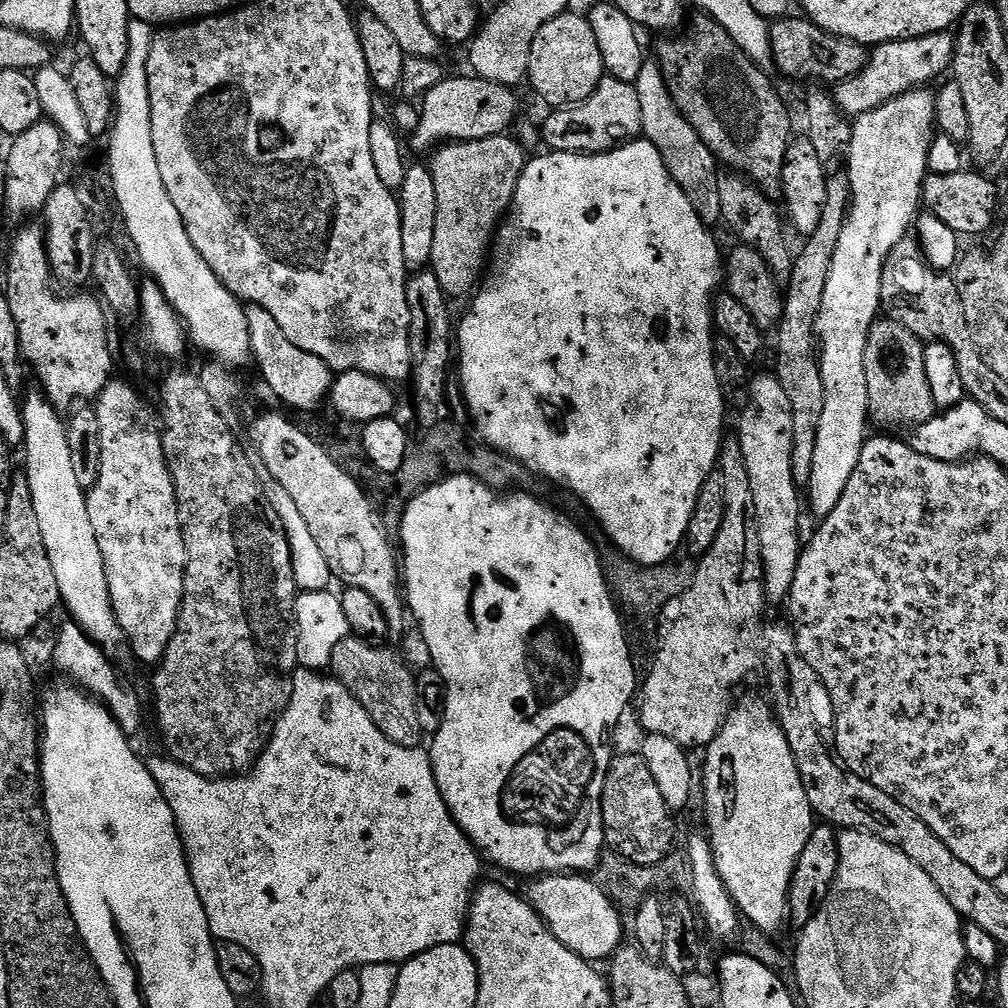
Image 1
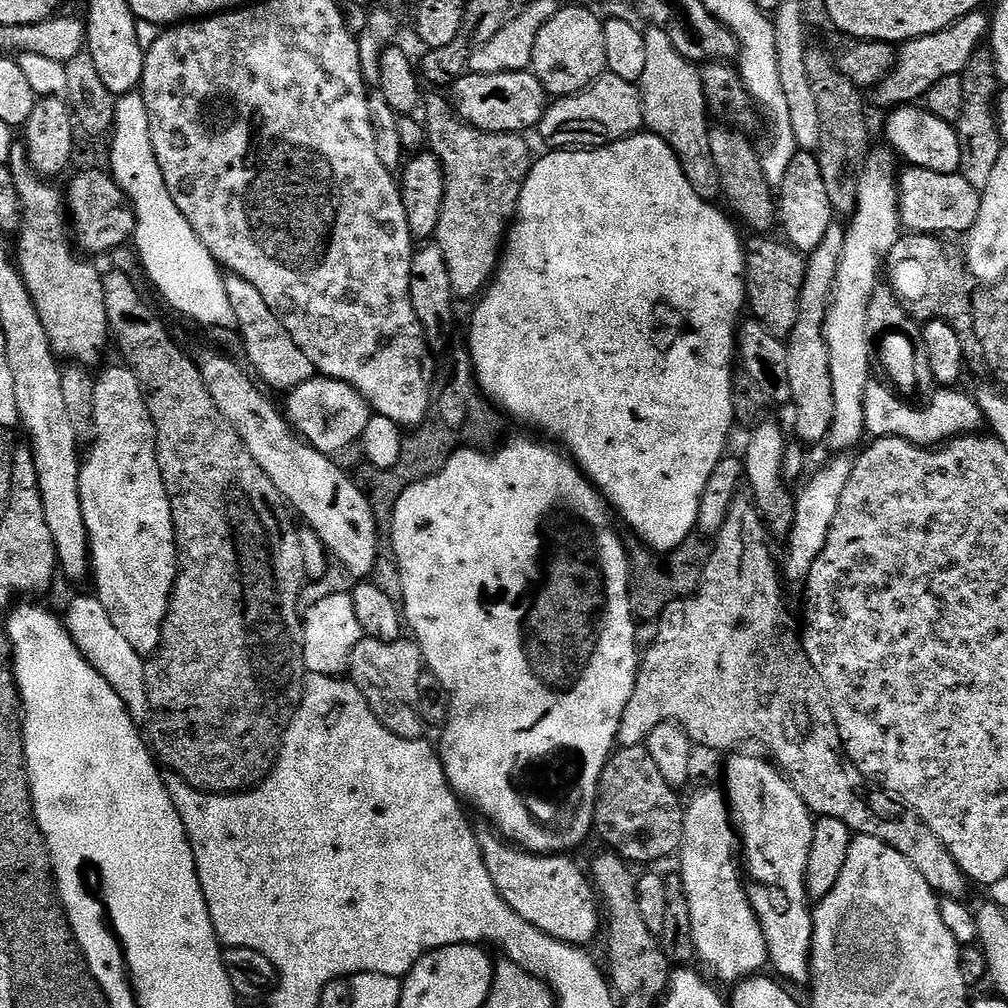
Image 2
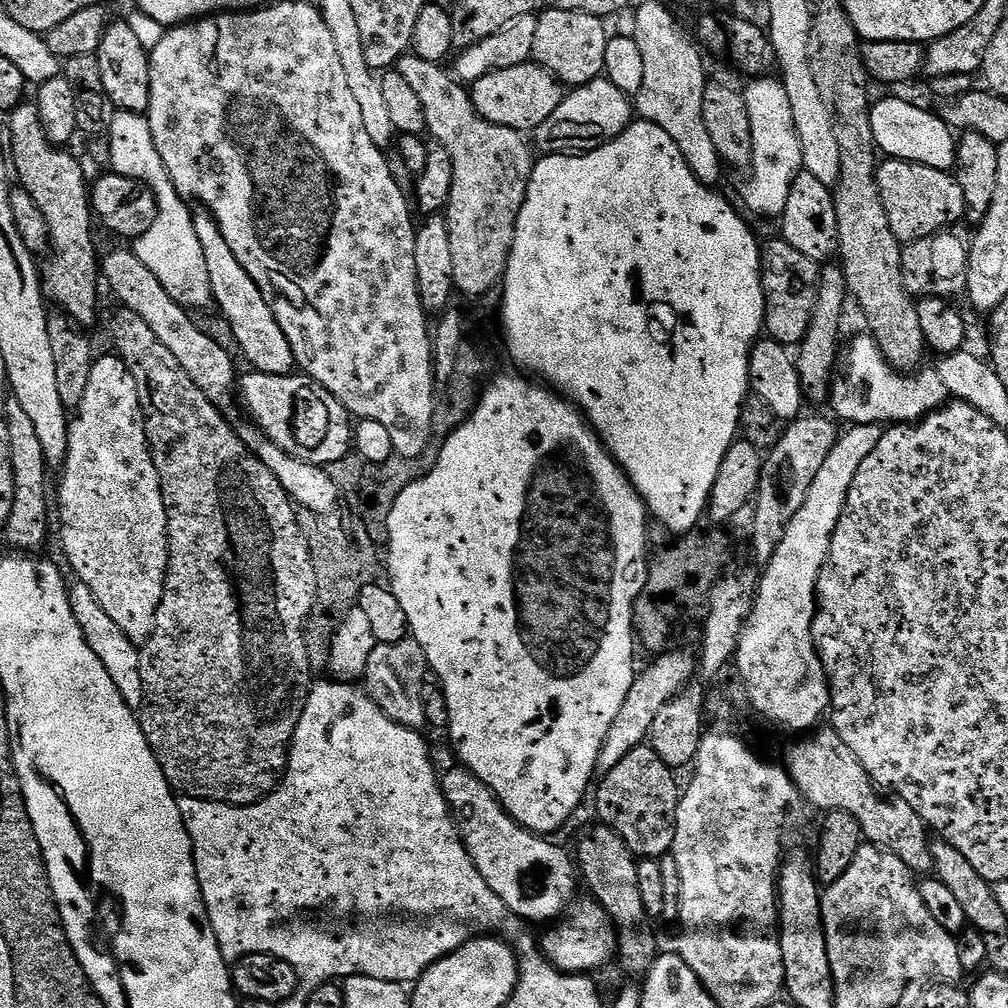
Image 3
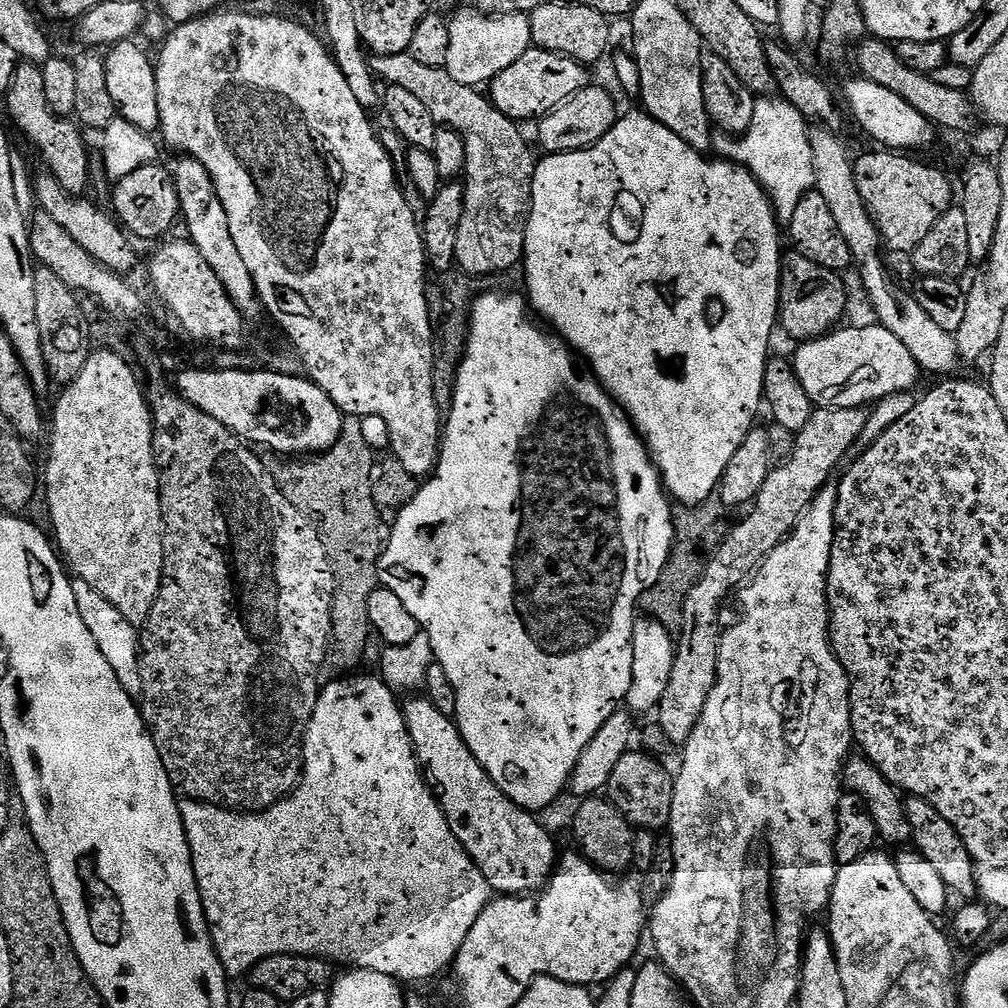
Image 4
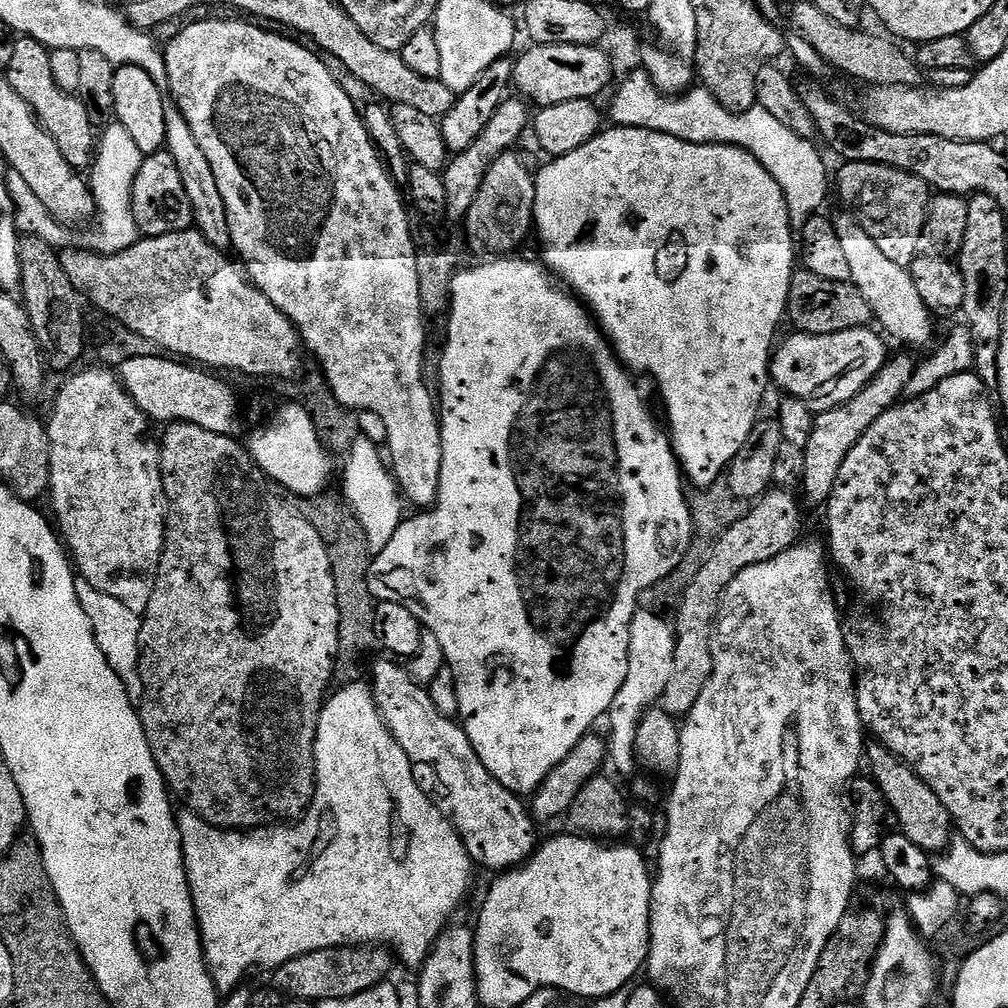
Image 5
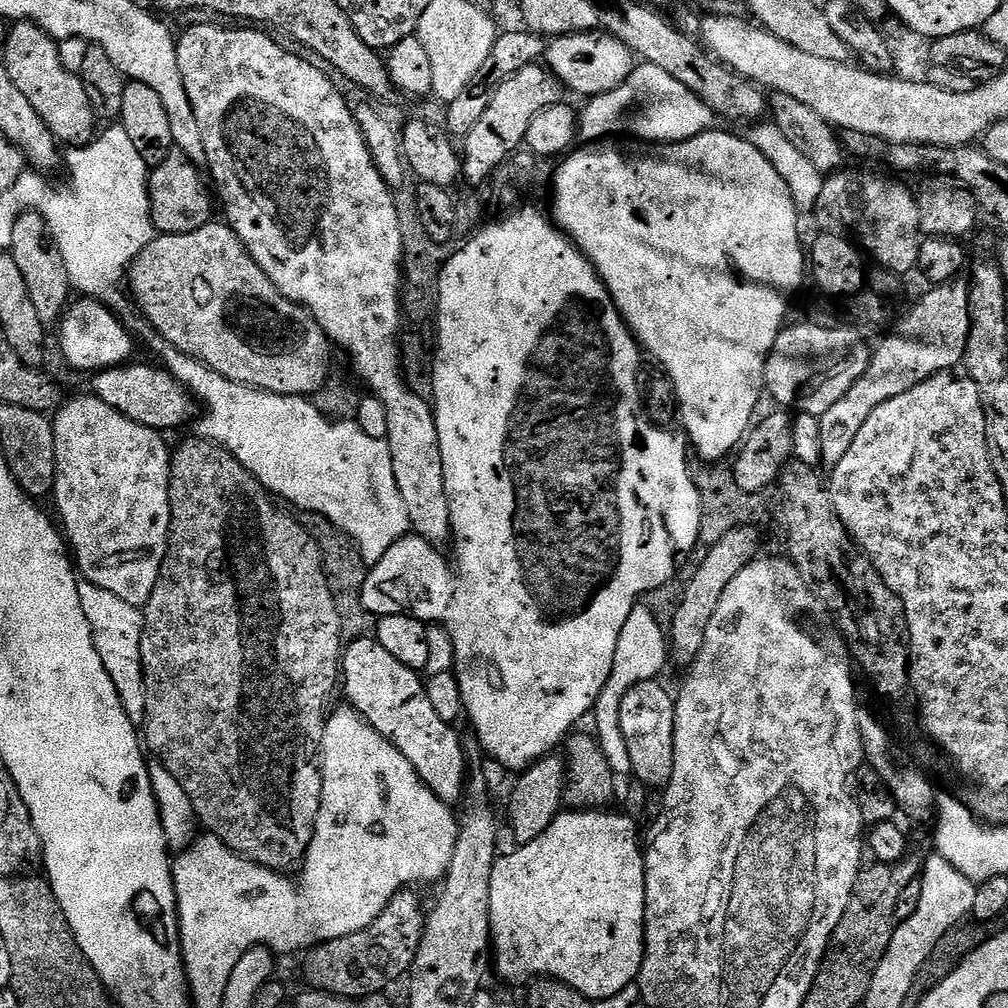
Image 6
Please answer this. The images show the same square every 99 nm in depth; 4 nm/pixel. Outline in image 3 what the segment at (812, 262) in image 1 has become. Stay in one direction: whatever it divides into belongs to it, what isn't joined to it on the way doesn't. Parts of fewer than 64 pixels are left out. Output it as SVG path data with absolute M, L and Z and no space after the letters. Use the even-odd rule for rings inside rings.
M828 262L820 269L820 283L816 289L816 305L810 318L810 326L803 340L798 345L798 355L795 357L796 369L804 387L804 395L809 401L820 404L829 399L830 385L834 379L836 355L841 355L840 323L844 320L844 303L850 300L850 289L844 269L839 263Z

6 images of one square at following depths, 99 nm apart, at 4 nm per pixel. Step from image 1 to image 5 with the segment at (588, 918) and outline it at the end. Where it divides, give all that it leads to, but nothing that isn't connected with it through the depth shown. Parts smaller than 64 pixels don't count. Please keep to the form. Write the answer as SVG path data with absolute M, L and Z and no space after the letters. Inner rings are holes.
M383 659L372 668L372 696L376 700L384 725L388 727L398 746L406 750L406 758L410 758L412 773L418 786L432 799L433 804L442 805L443 811L450 817L456 832L462 838L468 855L477 865L485 864L486 867L493 868L493 873L496 874L520 867L525 860L532 857L538 847L538 824L530 815L529 805L509 788L502 786L490 774L490 770L482 766L482 758L478 758L463 727L453 717L438 714L438 706L434 706L427 687L416 681L409 674L407 667L400 665L399 668L395 659Z

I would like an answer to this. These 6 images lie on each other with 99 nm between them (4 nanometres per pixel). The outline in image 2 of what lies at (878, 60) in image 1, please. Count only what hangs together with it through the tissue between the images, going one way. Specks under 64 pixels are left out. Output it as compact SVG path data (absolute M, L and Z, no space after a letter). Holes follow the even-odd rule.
M977 10L958 18L940 32L920 36L917 40L905 40L899 45L896 65L881 84L876 85L874 95L884 110L917 103L941 78L960 76L973 54L981 51L983 42L990 32L990 16L984 10Z

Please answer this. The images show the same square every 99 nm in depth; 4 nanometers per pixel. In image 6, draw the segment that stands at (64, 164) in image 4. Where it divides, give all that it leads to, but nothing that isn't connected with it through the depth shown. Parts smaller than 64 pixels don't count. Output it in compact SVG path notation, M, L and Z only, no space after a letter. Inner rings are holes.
M21 20L9 27L2 52L2 62L14 81L14 86L18 86L22 94L26 94L30 106L38 110L38 118L46 122L57 141L69 149L83 148L92 143L98 132L98 117L94 106L90 106L90 94L86 94L83 80L77 73L62 66L58 41L31 20Z

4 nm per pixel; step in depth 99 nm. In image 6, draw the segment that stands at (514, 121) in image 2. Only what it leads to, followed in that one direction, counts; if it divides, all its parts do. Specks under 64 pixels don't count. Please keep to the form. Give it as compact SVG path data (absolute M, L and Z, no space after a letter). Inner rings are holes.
M606 31L579 32L573 36L557 36L547 45L546 67L569 93L577 92L583 98L591 98L622 86L622 82L630 78L634 57L622 41Z

